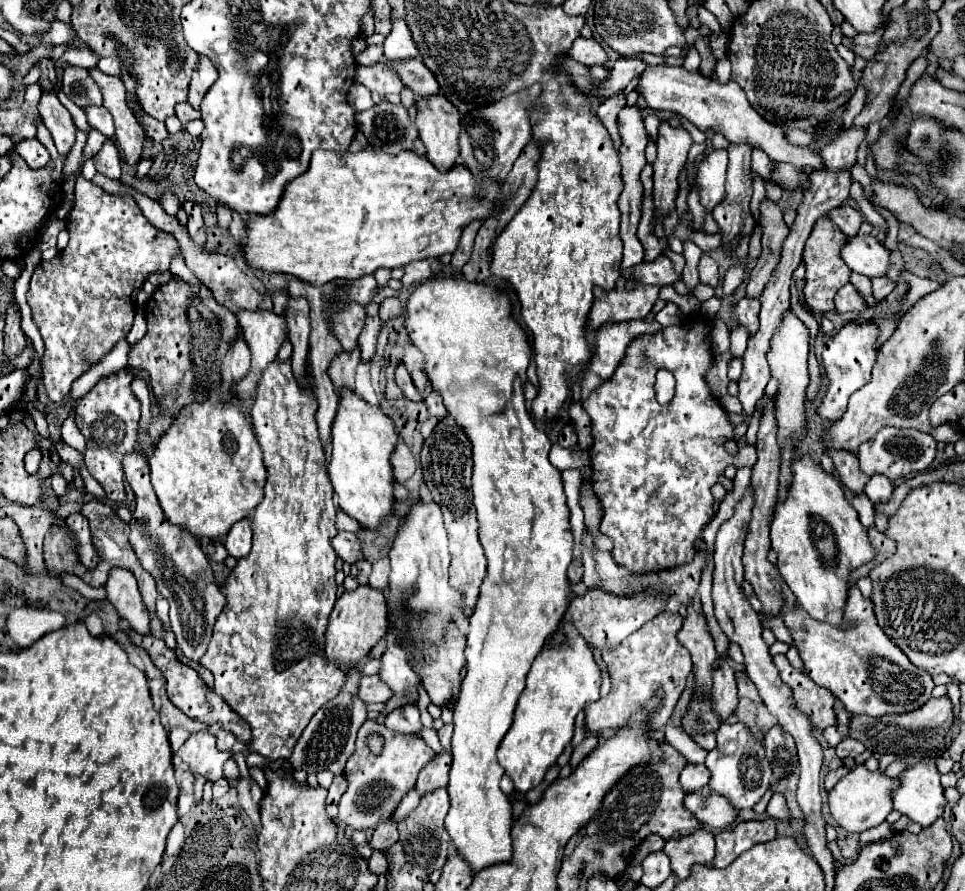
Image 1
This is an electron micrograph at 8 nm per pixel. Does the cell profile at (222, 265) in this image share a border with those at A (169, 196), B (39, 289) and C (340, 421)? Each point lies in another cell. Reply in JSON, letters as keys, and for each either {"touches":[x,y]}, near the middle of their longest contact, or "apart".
{"A":{"touches":[165,212]},"B":{"touches":[141,212]},"C":"apart"}

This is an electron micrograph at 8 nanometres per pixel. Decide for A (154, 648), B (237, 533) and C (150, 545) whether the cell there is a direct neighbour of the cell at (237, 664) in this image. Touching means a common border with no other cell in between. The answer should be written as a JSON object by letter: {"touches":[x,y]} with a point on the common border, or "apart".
{"A":{"touches":[234,711]},"B":{"touches":[251,540]},"C":{"touches":[215,621]}}

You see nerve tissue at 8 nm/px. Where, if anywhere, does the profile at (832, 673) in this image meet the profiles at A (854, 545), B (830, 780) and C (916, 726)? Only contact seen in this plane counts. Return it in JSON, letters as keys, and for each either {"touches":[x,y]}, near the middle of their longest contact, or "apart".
{"A":{"touches":[827,621]},"B":"apart","C":{"touches":[892,713]}}

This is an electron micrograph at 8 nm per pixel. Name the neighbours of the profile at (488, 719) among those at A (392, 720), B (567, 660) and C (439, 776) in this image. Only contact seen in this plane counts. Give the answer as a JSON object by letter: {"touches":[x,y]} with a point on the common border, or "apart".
{"A":"apart","B":{"touches":[514,712]},"C":{"touches":[449,770]}}

